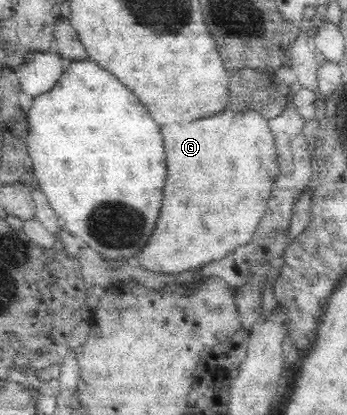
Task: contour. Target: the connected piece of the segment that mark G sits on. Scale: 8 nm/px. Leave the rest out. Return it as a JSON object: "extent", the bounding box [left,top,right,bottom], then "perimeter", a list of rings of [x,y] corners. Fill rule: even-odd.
{"extent":[139,102,280,273],"perimeter":[[[228,102],[229,106],[225,106],[221,112],[209,114],[201,120],[191,120],[187,124],[165,124],[161,126],[161,134],[165,140],[165,150],[167,150],[167,184],[165,184],[165,198],[163,198],[163,208],[161,208],[161,216],[157,222],[157,228],[149,240],[149,246],[139,253],[142,266],[145,269],[155,273],[179,273],[188,269],[193,269],[204,265],[211,260],[217,260],[229,253],[233,248],[248,244],[261,226],[261,220],[265,216],[265,210],[268,210],[268,198],[270,197],[272,188],[280,173],[280,166],[277,160],[277,143],[276,136],[269,124],[266,116],[263,116],[254,106],[233,106],[232,102]]]}

